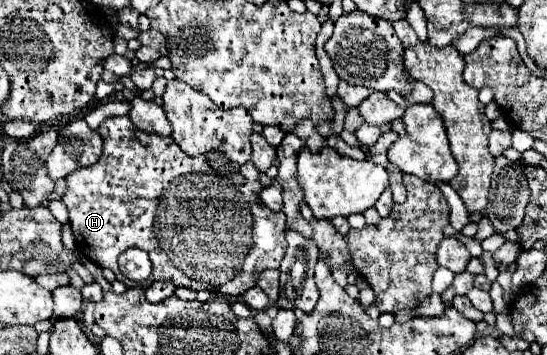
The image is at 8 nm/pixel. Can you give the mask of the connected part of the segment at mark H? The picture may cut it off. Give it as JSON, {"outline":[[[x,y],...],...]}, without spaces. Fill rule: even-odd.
{"outline":[[[128,116],[108,118],[100,124],[98,134],[104,140],[100,160],[90,168],[68,174],[66,194],[62,196],[76,236],[76,248],[82,256],[100,268],[110,268],[116,274],[116,280],[124,282],[128,288],[148,288],[152,282],[172,280],[176,286],[210,290],[216,296],[240,296],[244,290],[256,286],[256,278],[262,270],[280,268],[286,252],[286,216],[268,210],[260,202],[258,192],[262,186],[258,180],[246,180],[240,172],[216,172],[204,156],[192,158],[184,154],[172,138],[138,130]],[[126,248],[142,248],[148,252],[152,274],[146,280],[134,282],[120,272],[118,256]]]}

